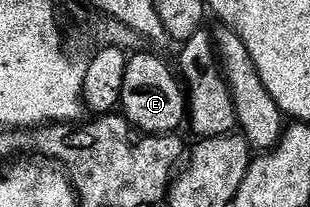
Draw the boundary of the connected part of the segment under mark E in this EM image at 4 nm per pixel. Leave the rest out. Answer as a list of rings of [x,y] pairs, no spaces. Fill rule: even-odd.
[[[139,52],[132,55],[125,66],[125,87],[121,90],[121,112],[127,117],[127,121],[138,128],[140,132],[145,132],[153,136],[165,136],[178,133],[179,127],[184,127],[185,117],[188,115],[187,98],[185,89],[177,79],[176,73],[159,56],[154,56],[151,52]]]

